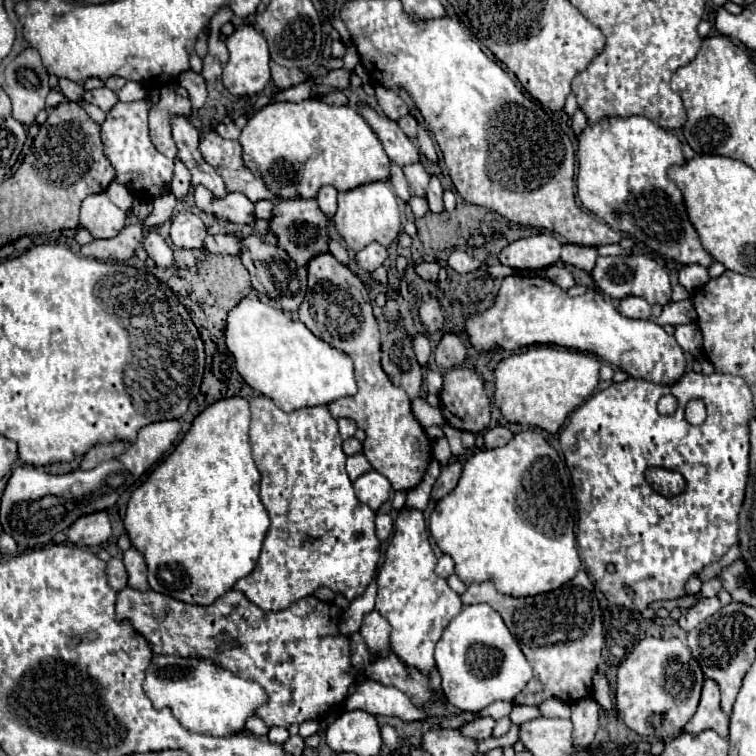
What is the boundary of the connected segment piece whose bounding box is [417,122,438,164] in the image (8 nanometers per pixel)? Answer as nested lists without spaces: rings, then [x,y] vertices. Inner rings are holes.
[[[418,122],[417,142],[421,153],[426,157],[428,163],[433,164],[438,160],[435,144],[429,132]]]

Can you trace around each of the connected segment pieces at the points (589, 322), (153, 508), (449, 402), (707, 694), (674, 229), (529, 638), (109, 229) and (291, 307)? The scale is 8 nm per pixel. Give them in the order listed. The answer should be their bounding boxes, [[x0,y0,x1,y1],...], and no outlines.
[[463,277,685,385],[123,397,269,605],[439,369,491,433],[685,679,729,737],[577,117,713,267],[461,569,601,705],[81,193,125,239],[239,235,307,313]]

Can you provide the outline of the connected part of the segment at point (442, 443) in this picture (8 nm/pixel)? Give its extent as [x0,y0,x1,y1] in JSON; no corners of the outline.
[435,437,451,463]

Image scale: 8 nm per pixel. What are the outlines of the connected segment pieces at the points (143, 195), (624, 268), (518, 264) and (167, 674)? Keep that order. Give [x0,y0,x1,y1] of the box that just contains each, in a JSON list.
[[101,99,175,203],[591,255,671,306],[499,235,561,269],[143,655,267,735]]

